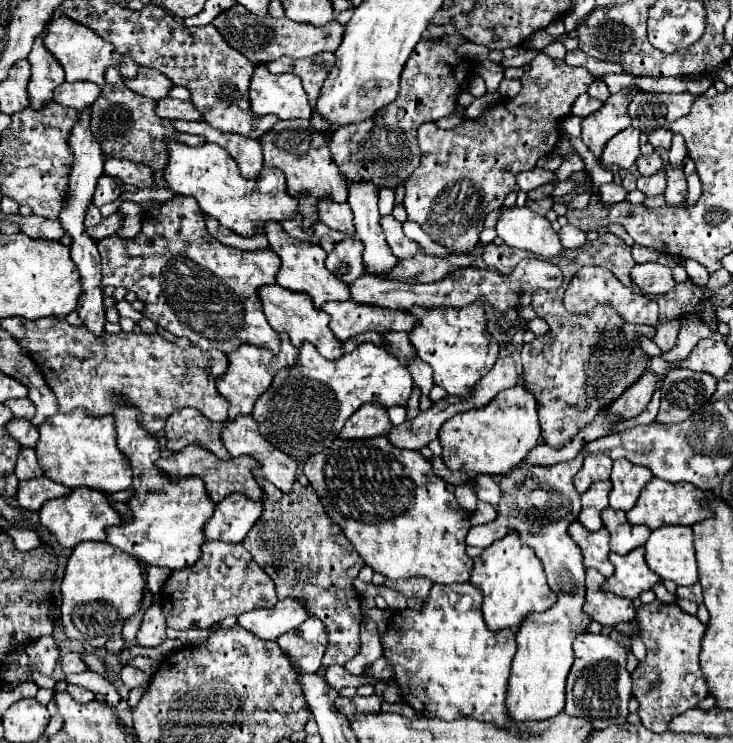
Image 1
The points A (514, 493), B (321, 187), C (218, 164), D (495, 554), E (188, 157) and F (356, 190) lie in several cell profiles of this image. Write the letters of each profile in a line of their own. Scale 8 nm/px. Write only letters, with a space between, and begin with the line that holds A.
A
B
C E
D
F

